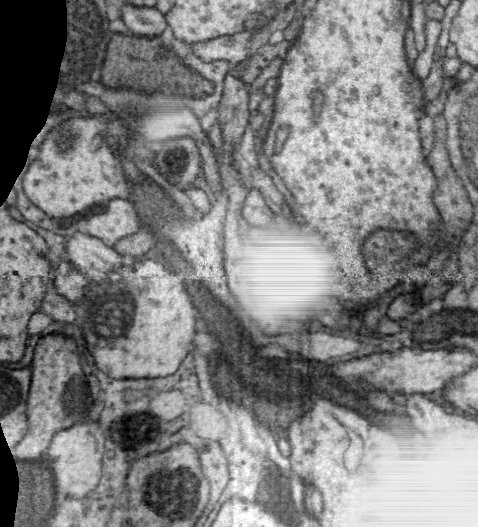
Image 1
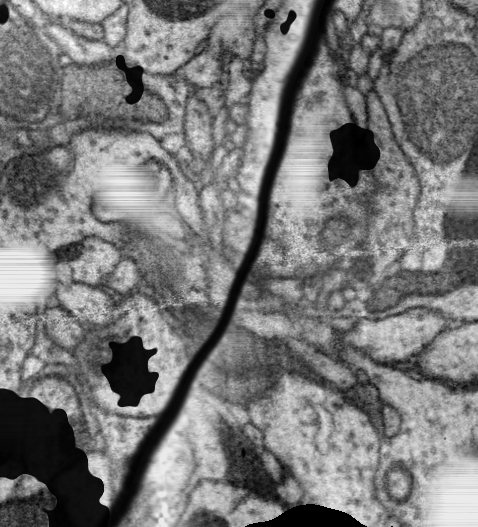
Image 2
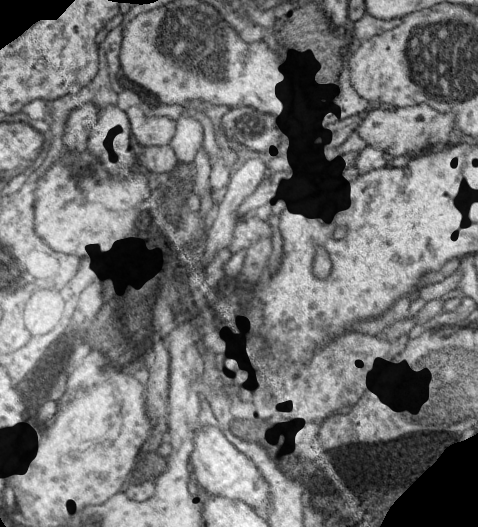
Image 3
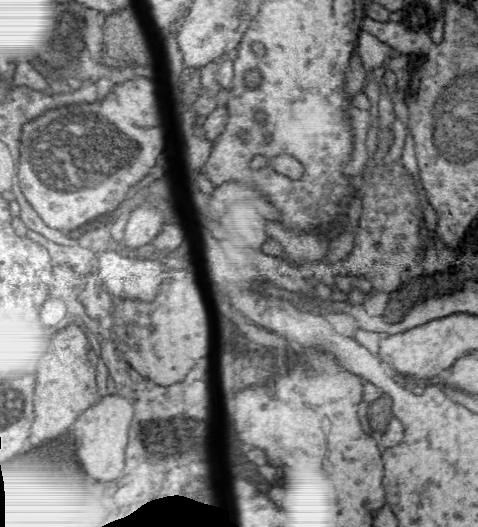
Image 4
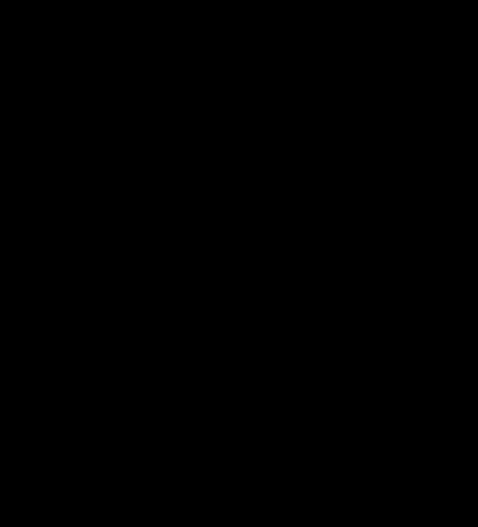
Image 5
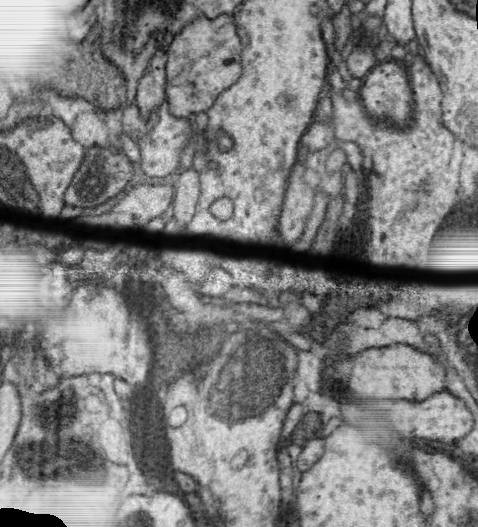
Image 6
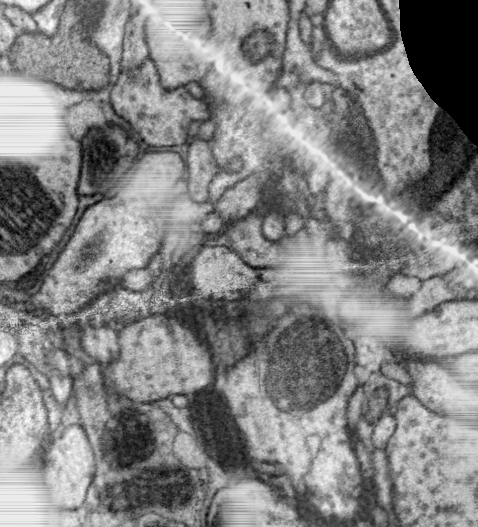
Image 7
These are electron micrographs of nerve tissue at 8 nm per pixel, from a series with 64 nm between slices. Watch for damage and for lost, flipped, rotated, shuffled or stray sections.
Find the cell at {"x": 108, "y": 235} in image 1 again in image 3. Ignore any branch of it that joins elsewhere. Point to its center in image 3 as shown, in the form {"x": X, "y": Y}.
{"x": 146, "y": 131}

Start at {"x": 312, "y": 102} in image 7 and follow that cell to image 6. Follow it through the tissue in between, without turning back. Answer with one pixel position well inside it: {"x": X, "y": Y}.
{"x": 335, "y": 161}

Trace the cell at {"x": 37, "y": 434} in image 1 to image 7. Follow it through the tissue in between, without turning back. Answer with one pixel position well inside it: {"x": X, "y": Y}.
{"x": 18, "y": 427}

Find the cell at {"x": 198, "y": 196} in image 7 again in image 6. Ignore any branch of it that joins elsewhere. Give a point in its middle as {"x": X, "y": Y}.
{"x": 187, "y": 191}

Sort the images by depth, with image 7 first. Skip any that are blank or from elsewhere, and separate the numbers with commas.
7, 6, 4, 3, 2, 1

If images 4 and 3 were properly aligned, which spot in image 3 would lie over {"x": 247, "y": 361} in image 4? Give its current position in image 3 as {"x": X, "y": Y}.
{"x": 132, "y": 332}

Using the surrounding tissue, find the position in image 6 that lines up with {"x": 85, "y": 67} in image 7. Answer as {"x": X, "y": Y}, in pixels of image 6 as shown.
{"x": 102, "y": 76}

